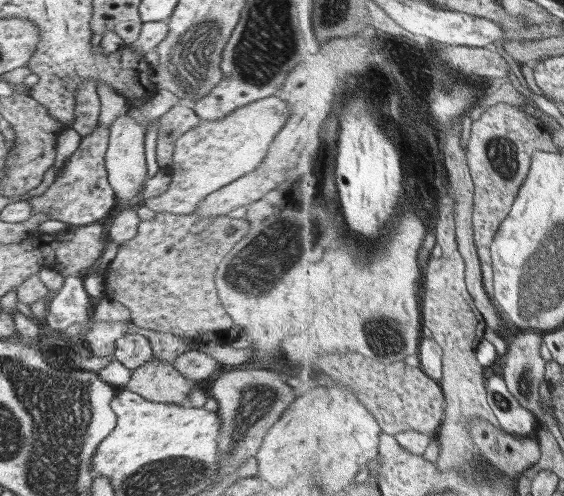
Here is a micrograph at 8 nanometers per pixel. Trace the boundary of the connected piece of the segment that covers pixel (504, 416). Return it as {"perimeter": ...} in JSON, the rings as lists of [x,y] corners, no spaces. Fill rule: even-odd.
{"perimeter":[[[494,374],[488,379],[488,393],[491,407],[507,432],[523,436],[535,433],[541,421],[521,404],[502,375]]]}

